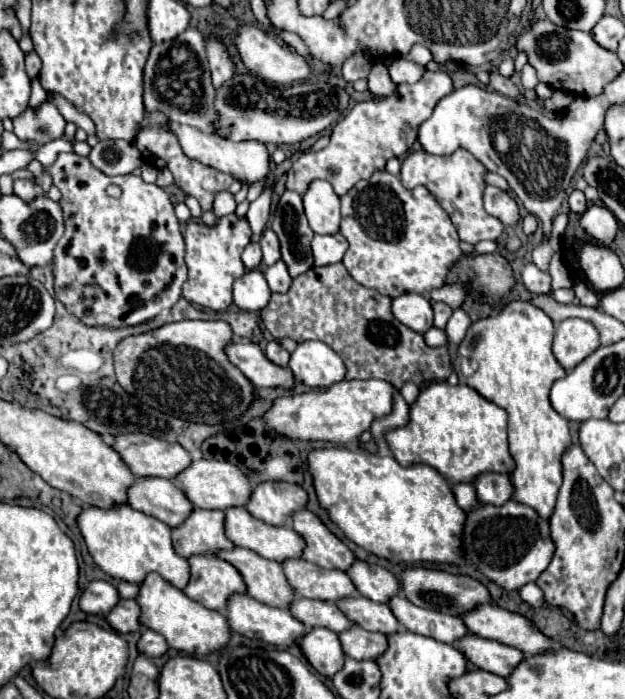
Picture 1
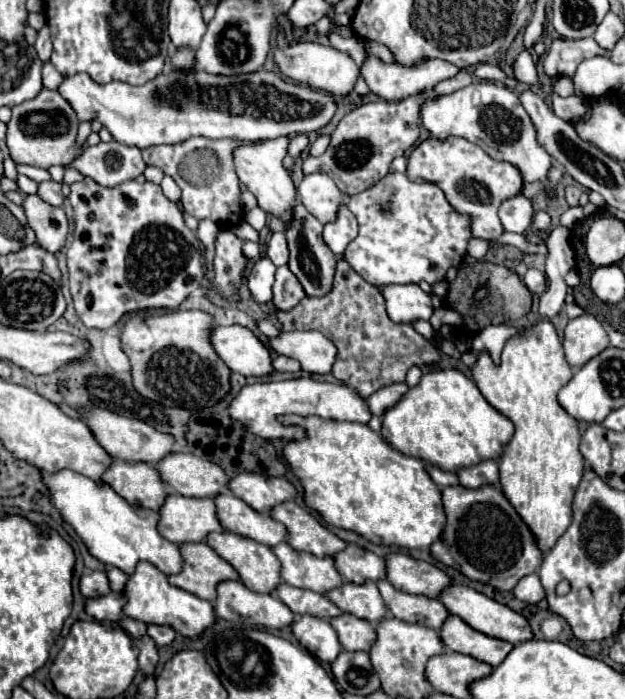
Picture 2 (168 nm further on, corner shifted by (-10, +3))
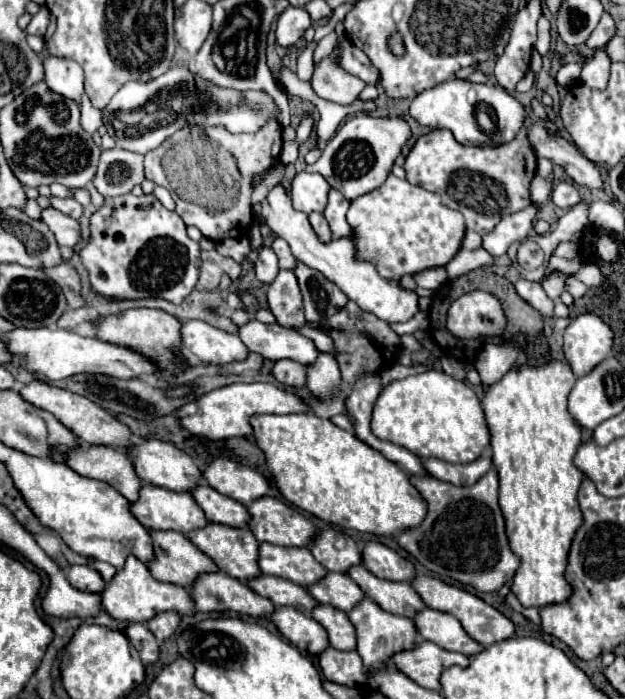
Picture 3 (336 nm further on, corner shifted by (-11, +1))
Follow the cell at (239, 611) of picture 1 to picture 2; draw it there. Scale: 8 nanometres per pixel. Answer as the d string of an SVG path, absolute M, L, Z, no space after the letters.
M220 581L216 593L216 617L270 629L282 629L294 621L294 613L290 613L290 609L286 609L278 597L250 591L240 581Z

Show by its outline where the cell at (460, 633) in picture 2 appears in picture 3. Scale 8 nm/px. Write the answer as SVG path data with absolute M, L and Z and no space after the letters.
M427 607L413 621L415 621L417 631L423 635L423 639L427 639L447 651L457 651L467 657L473 657L473 655L485 651L485 647L481 643L477 643L475 639L471 639L467 635L467 631L459 623L459 619L453 617L451 613L443 613L443 611Z

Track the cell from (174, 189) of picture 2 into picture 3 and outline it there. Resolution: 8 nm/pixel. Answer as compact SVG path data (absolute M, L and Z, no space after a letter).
M157 185L155 187L155 191L153 191L153 195L167 207L167 209L175 209L175 201L173 201L173 197L171 197L171 193L165 189L165 187L161 187L161 185Z

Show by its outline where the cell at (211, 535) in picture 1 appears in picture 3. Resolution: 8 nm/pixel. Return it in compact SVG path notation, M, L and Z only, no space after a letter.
M145 483L141 487L139 501L131 505L131 511L143 527L153 529L153 531L173 529L179 533L189 533L189 531L195 531L195 529L201 529L207 525L207 517L191 493L175 493L175 491L167 491L163 487L151 487L151 483Z

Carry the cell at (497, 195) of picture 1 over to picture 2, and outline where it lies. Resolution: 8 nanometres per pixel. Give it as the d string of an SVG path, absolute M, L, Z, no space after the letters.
M522 193L512 199L506 199L498 209L502 227L510 233L524 233L532 223L532 215L534 209L530 213L530 199L526 199Z

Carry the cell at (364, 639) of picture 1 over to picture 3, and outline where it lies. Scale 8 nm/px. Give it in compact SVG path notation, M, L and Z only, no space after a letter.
M319 605L313 611L313 619L327 629L331 647L339 651L353 651L357 647L357 631L347 613L331 605Z

